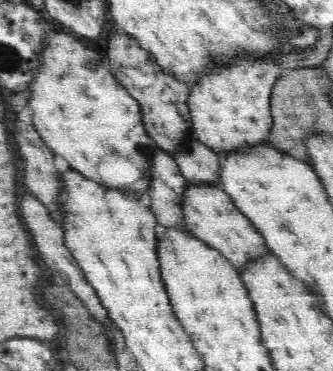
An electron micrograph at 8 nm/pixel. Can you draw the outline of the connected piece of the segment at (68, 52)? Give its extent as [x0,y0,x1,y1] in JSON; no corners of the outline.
[32,33,190,234]

